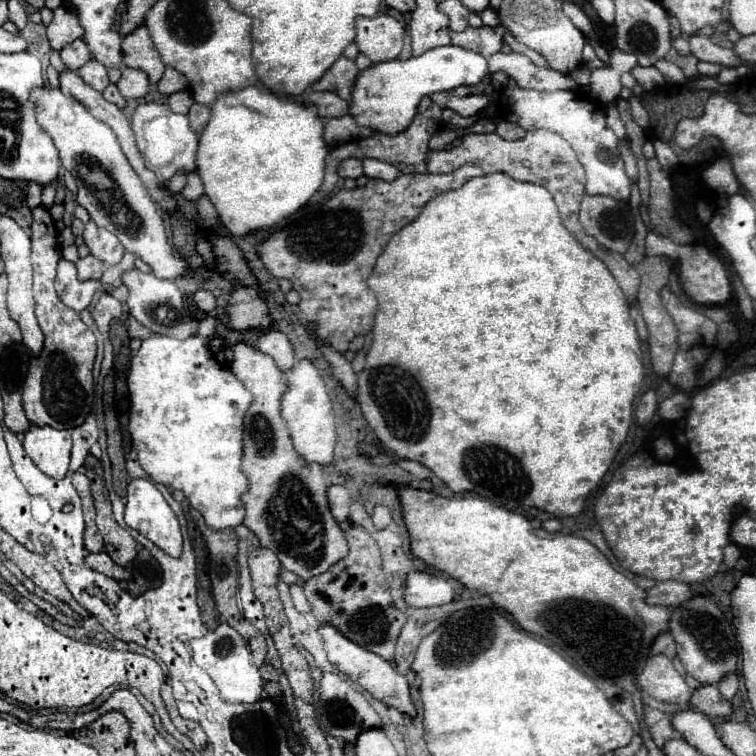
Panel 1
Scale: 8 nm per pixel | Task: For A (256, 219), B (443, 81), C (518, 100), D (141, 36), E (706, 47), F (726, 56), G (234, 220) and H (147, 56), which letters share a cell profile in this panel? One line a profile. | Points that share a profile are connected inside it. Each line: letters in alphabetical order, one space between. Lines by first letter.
A G
B
C
D H
E F

